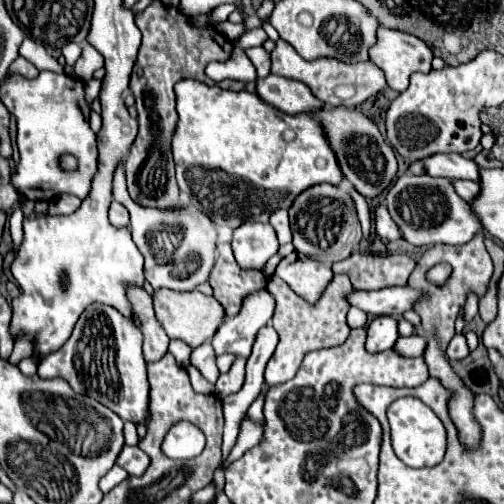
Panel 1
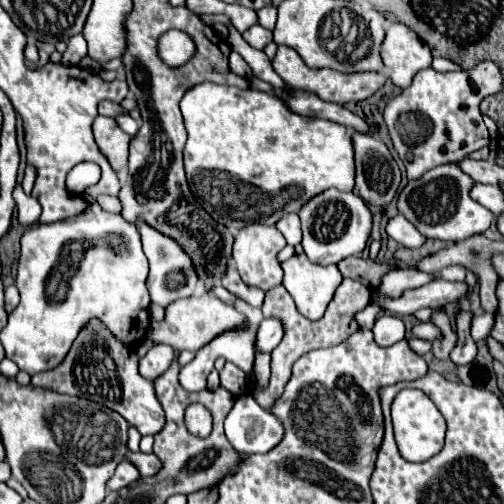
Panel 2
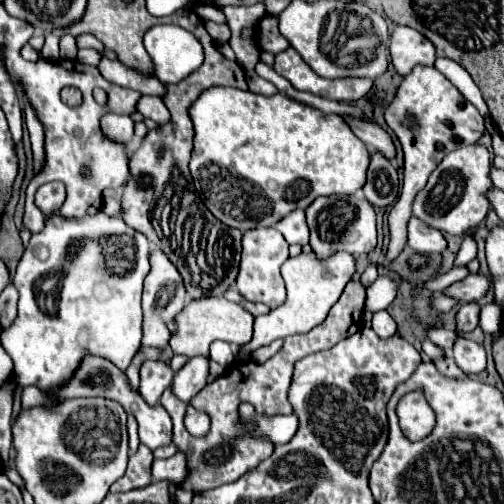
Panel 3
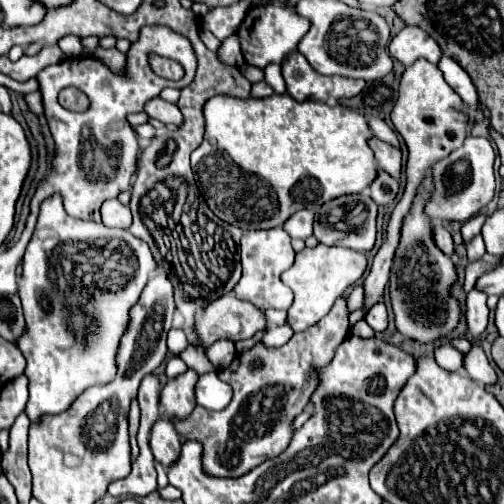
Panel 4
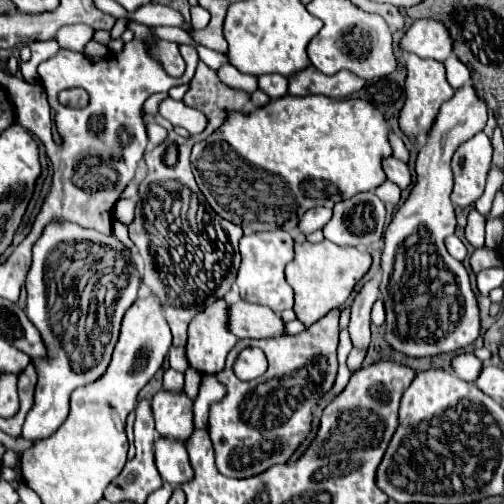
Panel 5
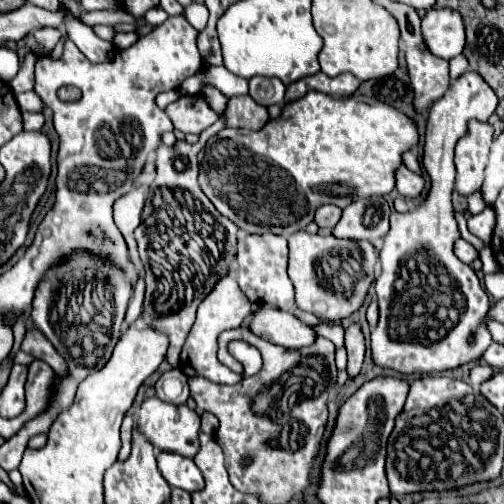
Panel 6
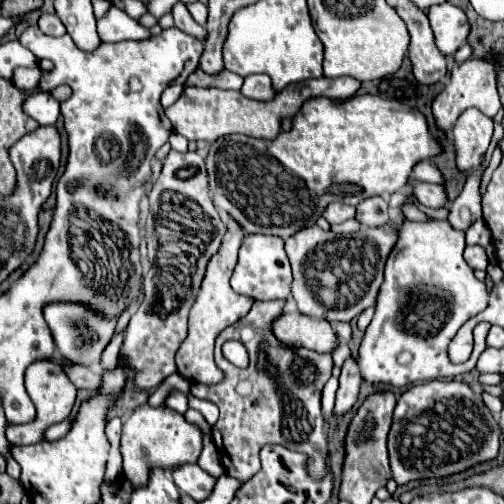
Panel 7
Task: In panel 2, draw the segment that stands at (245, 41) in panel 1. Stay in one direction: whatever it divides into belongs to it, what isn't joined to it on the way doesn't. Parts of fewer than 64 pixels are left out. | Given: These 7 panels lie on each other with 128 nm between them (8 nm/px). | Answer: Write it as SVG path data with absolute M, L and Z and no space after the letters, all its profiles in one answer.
M254 24L252 28L248 28L242 36L244 36L244 40L246 40L250 46L254 46L254 48L258 48L258 50L262 50L262 48L272 40L272 32L266 30L266 28L262 28L260 24Z

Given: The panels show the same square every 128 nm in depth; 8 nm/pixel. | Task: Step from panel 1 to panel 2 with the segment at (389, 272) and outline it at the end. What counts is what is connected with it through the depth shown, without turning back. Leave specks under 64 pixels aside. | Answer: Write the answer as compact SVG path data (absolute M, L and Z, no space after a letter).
M352 256L352 258L344 258L342 262L338 262L338 268L344 278L360 280L360 284L364 284L366 288L376 290L382 282L382 276L388 274L390 270L396 270L398 266L396 264L380 264L380 262Z

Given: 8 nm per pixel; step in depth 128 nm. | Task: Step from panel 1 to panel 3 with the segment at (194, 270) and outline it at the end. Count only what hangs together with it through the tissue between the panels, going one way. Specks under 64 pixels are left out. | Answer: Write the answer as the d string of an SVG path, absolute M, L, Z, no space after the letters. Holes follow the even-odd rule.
M104 114L102 120L102 132L104 136L108 136L108 140L120 140L120 144L130 144L132 134L134 134L134 122L130 120L130 116L124 114ZM154 246L150 250L150 272L144 280L144 296L142 296L142 308L144 308L142 346L166 346L168 344L170 330L166 328L166 322L172 320L184 308L184 300L186 300L186 288L184 288L184 280L178 268L160 248Z

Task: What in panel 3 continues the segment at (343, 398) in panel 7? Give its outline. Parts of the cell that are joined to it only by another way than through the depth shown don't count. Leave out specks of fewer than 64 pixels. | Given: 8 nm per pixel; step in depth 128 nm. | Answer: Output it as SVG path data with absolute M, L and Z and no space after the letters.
M416 66L400 84L396 98L386 108L386 124L398 136L404 150L404 178L402 178L402 194L388 216L390 224L390 246L386 262L394 260L400 250L406 246L406 224L412 216L412 200L418 190L426 186L432 170L442 162L442 158L458 148L476 144L486 128L484 118L476 110L474 104L468 104L460 90L446 80L444 74L436 72L432 66Z

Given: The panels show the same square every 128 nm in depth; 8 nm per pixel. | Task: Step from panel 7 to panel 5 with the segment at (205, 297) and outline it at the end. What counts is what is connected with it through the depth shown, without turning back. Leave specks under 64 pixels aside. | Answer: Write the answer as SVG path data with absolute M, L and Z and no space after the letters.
M218 300L194 316L194 320L189 323L186 343L188 364L202 374L220 372L224 368L228 352L238 340L228 332L226 320L228 304L224 300Z

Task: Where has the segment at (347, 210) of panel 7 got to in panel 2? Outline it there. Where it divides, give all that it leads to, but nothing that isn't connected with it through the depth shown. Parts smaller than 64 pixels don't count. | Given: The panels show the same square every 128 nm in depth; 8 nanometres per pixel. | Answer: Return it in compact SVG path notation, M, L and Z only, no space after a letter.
M288 214L284 218L278 220L276 228L282 232L282 236L286 238L286 242L290 246L296 246L300 244L300 238L302 238L302 232L300 232L300 220L298 220L298 214Z

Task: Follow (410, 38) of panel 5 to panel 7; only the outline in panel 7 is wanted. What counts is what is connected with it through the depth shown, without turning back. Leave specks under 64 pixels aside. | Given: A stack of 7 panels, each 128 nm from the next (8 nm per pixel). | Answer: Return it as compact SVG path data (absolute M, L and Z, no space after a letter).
M448 2L432 6L428 10L428 20L436 38L436 46L444 56L452 56L466 42L470 24L460 8Z

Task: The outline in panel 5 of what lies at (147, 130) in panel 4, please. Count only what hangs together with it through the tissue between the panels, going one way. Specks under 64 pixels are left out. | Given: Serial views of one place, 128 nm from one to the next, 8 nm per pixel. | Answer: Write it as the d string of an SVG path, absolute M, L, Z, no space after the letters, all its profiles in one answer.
M150 118L150 120L146 120L146 128L148 128L149 147L154 147L156 144L160 144L160 142L166 138L166 134L168 134L168 132L166 132L162 126L158 126L152 118Z

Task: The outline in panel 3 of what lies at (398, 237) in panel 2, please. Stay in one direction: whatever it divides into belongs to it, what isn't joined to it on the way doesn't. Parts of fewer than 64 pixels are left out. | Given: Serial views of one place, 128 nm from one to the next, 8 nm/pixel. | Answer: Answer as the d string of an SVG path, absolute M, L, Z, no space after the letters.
M412 216L408 220L408 246L420 254L424 254L424 252L438 254L446 248L446 240L444 240L442 232L438 232L436 228L432 228Z

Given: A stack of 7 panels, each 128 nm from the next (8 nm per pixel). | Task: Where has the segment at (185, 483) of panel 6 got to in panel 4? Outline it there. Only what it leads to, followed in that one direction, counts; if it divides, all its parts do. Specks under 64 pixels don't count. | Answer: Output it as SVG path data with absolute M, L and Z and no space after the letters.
M156 420L156 426L152 426L152 436L150 436L150 448L154 458L168 468L172 460L178 458L180 454L180 436L176 434L174 426L170 420Z

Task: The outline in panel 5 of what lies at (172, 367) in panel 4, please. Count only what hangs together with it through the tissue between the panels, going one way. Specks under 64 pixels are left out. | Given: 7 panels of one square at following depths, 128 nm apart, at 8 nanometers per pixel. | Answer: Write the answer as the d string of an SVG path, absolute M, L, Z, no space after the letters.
M168 368L168 370L164 372L164 388L166 388L166 390L176 390L176 392L180 392L180 390L184 388L184 374L178 372L178 370Z

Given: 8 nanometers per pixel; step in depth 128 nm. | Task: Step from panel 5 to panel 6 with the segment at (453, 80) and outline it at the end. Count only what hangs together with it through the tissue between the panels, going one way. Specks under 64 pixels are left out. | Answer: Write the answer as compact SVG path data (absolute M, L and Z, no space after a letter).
M458 54L458 56L454 56L452 60L450 60L450 78L452 80L456 80L460 74L464 74L468 70L468 62L466 62L466 58L462 56L462 54Z

